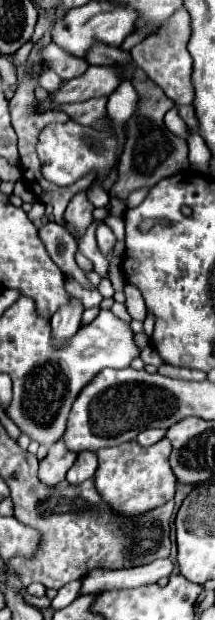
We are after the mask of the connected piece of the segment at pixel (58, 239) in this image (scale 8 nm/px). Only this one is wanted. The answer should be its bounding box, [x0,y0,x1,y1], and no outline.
[39,222,95,290]

